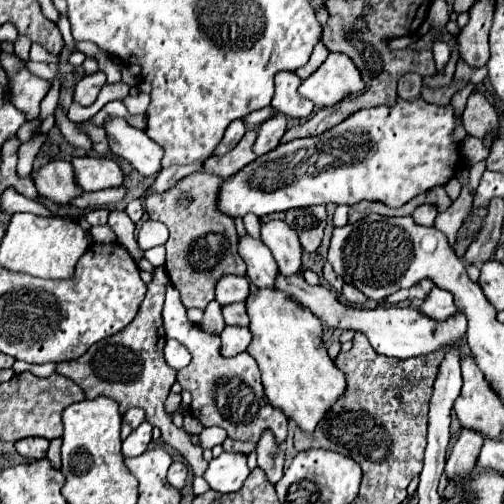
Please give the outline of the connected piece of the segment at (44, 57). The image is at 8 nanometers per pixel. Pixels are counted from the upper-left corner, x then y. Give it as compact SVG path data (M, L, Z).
M32 45L30 49L30 59L32 61L42 61L42 63L48 63L48 65L58 65L58 57L50 57L46 53L46 49L42 49L40 45Z

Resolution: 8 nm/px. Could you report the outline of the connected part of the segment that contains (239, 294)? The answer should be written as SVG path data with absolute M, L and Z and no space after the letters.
M226 275L218 281L216 285L216 301L220 305L228 303L238 303L248 299L248 277L238 277L238 275Z

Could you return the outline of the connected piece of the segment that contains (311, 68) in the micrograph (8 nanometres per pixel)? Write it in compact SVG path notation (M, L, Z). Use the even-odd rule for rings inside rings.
M320 41L316 47L314 47L314 53L312 53L312 57L310 57L310 61L302 67L302 69L296 69L296 75L300 77L300 79L306 79L306 77L310 77L324 61L326 61L326 57L330 55L330 51L328 51L328 47Z

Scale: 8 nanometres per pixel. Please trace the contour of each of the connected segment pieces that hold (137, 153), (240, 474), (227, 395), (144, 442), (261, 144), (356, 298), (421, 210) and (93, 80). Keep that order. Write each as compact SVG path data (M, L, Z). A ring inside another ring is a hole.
M110 119L106 123L106 133L112 153L132 163L140 175L152 177L162 171L162 147L158 147L156 141L150 141L144 131L130 127L124 119Z
M224 451L220 457L210 461L210 465L204 473L204 479L210 483L210 487L214 491L232 493L242 487L248 473L250 473L250 469L246 465L246 455Z
M168 283L166 287L162 317L166 337L180 341L192 355L190 365L178 371L178 383L182 385L182 389L188 389L192 393L192 415L204 427L224 427L230 439L256 443L260 439L260 433L264 429L270 429L276 435L276 441L282 443L286 439L288 419L280 409L268 403L256 361L248 353L240 353L236 357L222 357L220 337L202 331L198 325L192 325L187 317L187 309L181 302L180 293L172 287L172 283Z
M144 419L138 429L134 429L126 441L122 443L124 457L136 457L148 449L148 443L152 441L152 425Z
M274 111L274 115L270 119L266 119L258 129L258 139L254 143L254 153L264 155L264 153L272 151L274 147L278 147L284 131L286 131L286 115Z
M344 285L344 289L342 289L342 297L350 303L350 305L364 305L368 299L364 297L364 293L362 291L358 291L356 287L352 287L352 285Z
M420 205L412 219L418 223L418 225L434 225L434 219L438 215L438 207L436 205Z
M94 73L94 75L86 75L76 87L74 87L74 103L82 105L82 107L90 107L96 97L100 87L106 83L106 75L104 73Z

